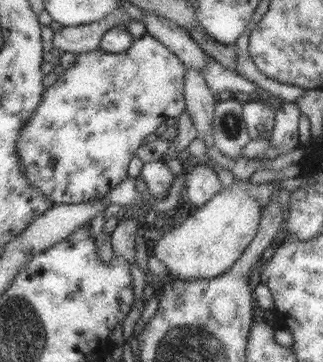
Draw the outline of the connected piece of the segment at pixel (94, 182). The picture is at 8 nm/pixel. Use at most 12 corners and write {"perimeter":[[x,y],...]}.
{"perimeter":[[149,33],[77,55],[19,134],[55,205],[105,196],[186,110]]}

